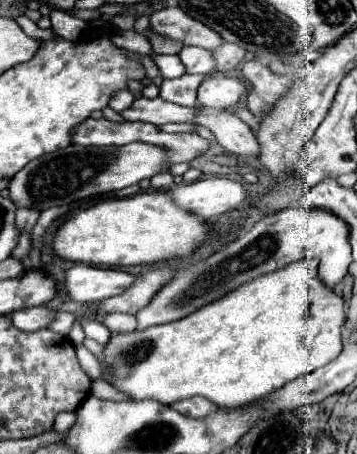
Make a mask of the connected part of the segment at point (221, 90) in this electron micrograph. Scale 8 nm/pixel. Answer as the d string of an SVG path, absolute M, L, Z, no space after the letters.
M217 75L213 79L205 79L199 85L197 103L213 109L229 109L237 105L243 93L245 93L245 85L239 79Z

